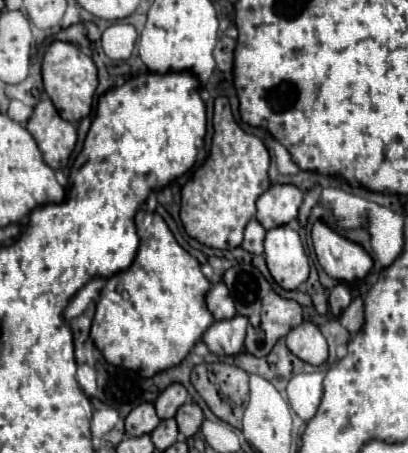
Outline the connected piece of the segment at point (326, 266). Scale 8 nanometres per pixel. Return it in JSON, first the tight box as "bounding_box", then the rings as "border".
{"bounding_box":[311,221,371,281],"border":[[[323,221],[313,225],[311,237],[319,265],[329,277],[337,281],[357,281],[371,271],[371,255],[359,243],[345,239]]]}

